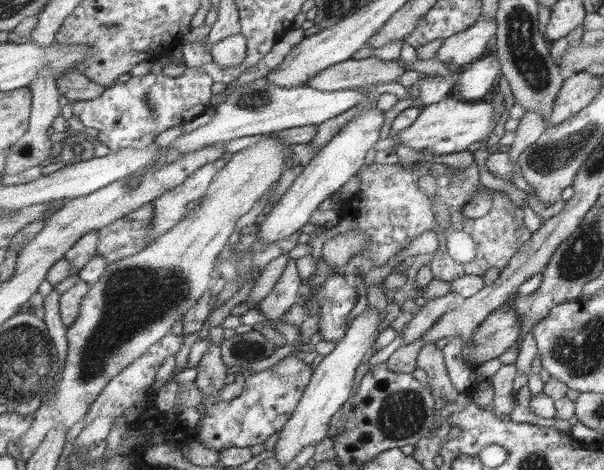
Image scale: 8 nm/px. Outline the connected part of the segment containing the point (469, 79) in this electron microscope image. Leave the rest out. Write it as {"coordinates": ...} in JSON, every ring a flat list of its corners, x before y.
{"coordinates":[[485,55,482,59,467,64,462,68,460,80,452,88,451,97,460,98,460,101,477,102,484,99,486,93,494,89,496,78,501,75,501,62,496,55]]}

